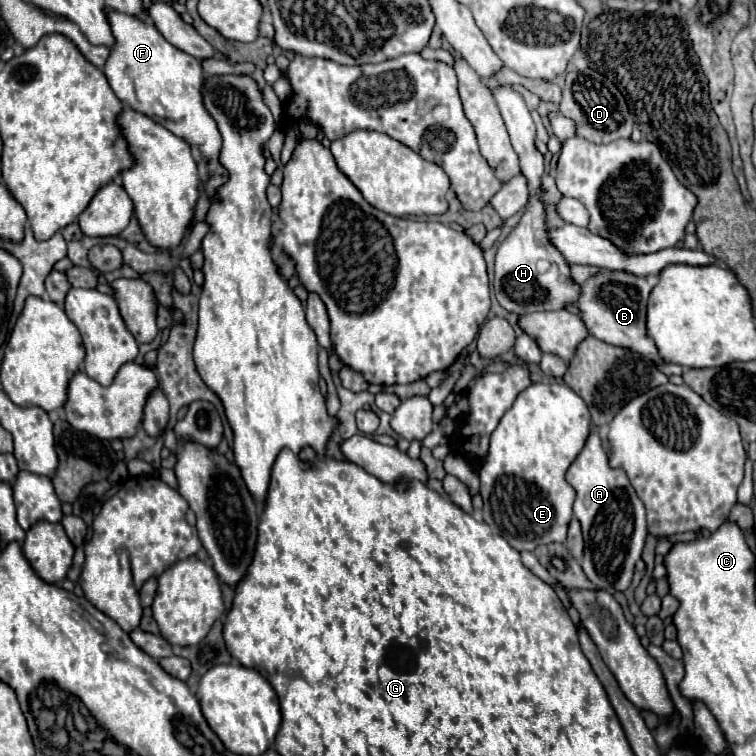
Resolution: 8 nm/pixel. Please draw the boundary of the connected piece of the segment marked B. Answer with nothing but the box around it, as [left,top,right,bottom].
[578,270,666,364]

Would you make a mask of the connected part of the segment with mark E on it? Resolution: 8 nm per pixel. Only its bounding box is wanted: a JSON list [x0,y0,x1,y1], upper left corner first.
[480,384,590,552]

